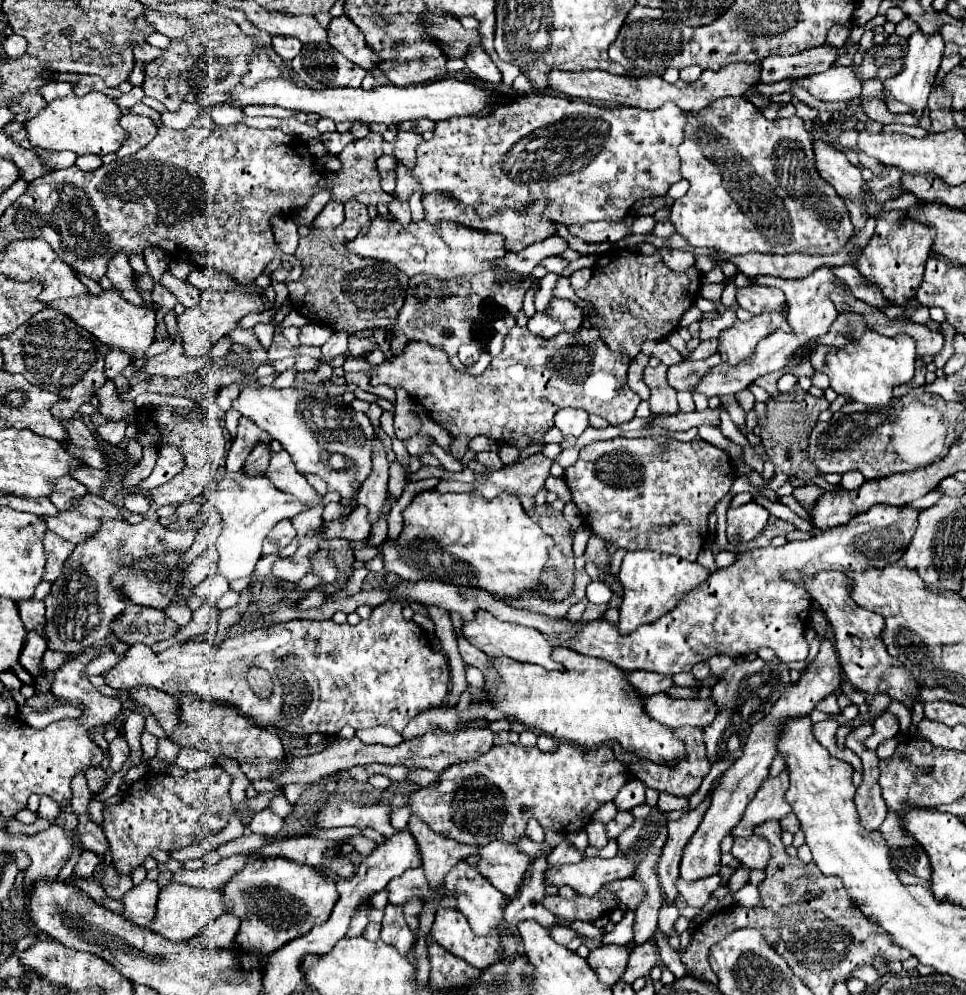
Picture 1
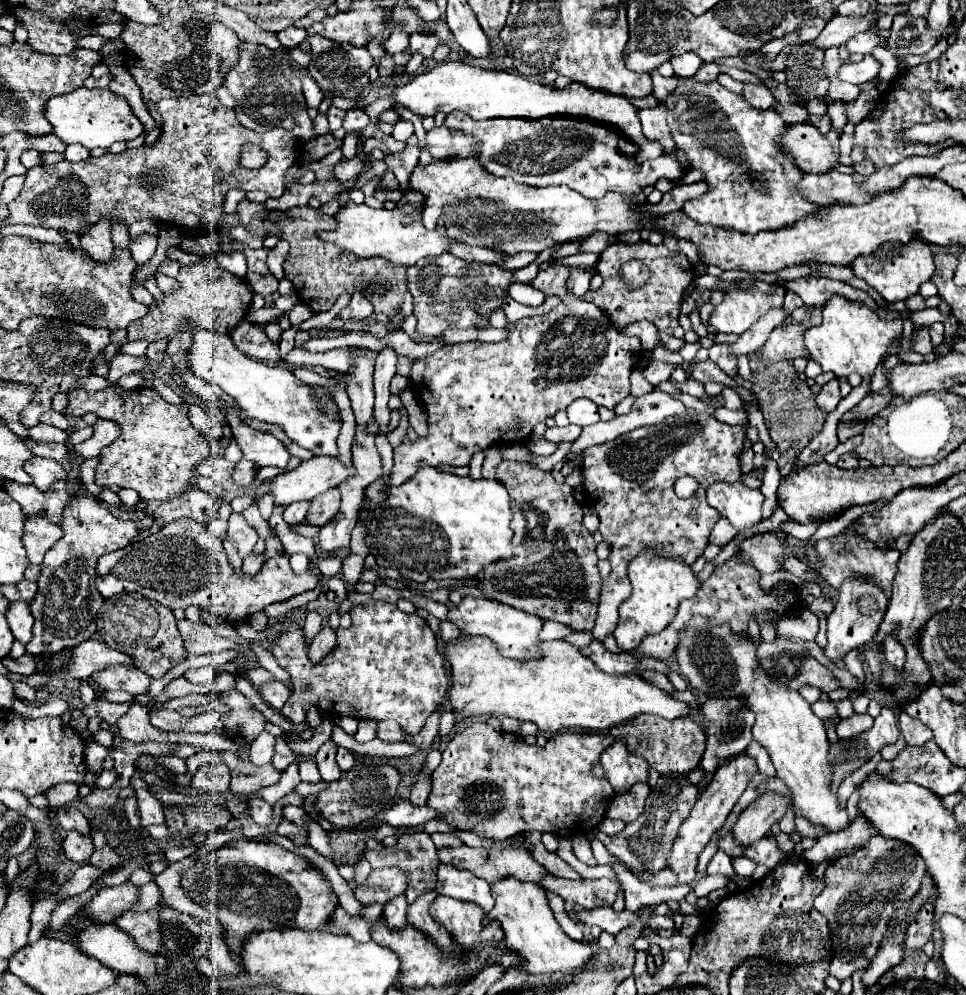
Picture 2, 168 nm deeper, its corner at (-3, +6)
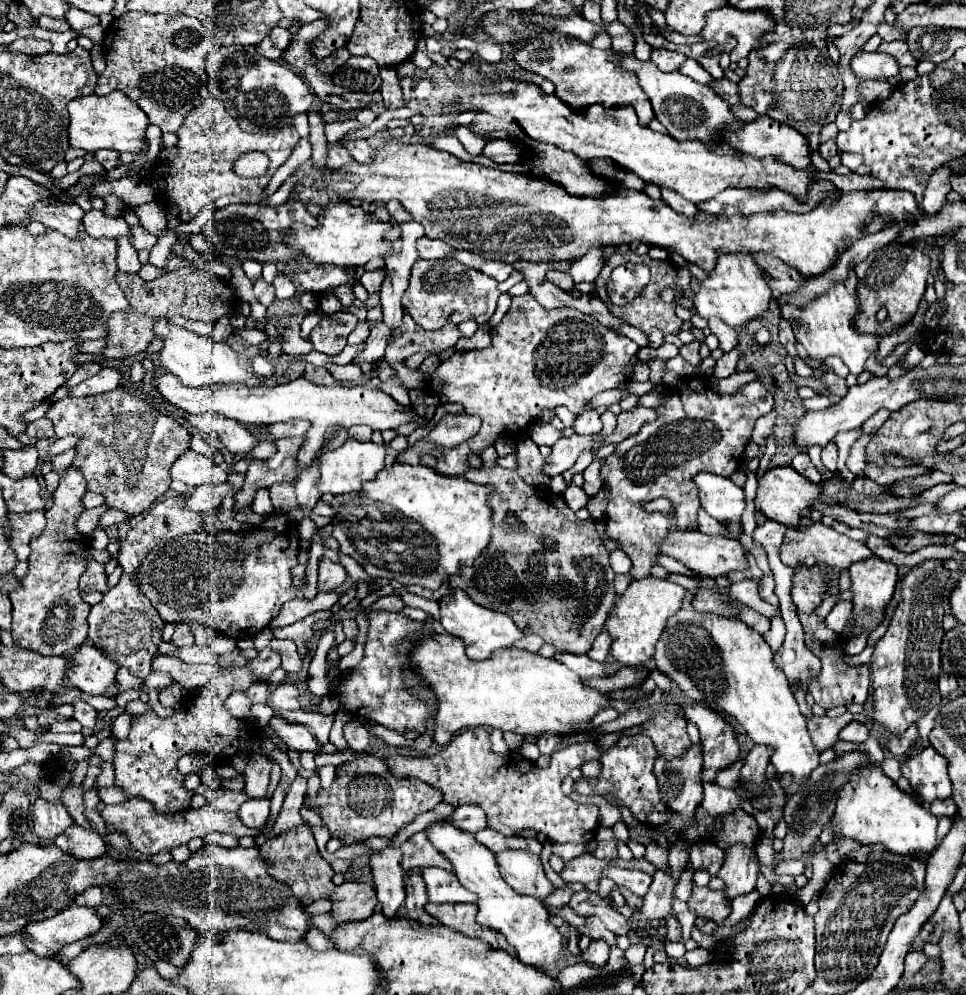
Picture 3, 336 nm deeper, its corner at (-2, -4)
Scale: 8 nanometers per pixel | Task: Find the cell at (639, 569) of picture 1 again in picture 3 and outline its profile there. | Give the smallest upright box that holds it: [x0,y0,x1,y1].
[607,576,685,666]

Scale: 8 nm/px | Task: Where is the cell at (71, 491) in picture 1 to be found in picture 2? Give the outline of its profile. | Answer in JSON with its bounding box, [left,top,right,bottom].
[26,456,66,492]

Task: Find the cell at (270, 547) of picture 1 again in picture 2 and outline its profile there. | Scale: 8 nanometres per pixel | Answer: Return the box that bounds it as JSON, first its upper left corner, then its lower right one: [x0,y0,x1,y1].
[284,500,310,524]

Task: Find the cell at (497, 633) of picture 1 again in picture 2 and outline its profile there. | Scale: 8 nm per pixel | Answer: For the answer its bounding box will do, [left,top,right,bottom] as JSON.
[448,596,542,660]

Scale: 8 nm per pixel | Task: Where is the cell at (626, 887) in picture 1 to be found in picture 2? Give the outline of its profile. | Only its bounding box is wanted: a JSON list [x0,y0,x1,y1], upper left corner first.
[546,876,622,908]

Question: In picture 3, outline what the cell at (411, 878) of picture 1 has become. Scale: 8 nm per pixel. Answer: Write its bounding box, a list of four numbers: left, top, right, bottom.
[331,882,377,922]

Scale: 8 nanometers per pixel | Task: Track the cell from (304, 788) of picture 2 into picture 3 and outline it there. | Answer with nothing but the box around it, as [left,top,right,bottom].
[317,766,335,790]

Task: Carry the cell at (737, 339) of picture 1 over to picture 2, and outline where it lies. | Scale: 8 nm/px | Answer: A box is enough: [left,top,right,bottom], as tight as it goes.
[710,278,786,334]

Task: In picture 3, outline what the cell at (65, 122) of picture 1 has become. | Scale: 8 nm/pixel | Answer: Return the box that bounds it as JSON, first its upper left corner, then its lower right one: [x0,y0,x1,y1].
[67,92,149,152]

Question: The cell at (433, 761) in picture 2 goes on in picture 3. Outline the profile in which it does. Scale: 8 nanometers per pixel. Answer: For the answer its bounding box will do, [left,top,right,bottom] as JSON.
[411,634,609,746]

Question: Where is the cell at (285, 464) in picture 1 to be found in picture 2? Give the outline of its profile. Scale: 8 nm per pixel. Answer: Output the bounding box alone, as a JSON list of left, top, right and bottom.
[226,412,290,468]

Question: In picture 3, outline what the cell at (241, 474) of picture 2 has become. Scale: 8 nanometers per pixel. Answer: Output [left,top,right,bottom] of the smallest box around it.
[189,482,237,510]

